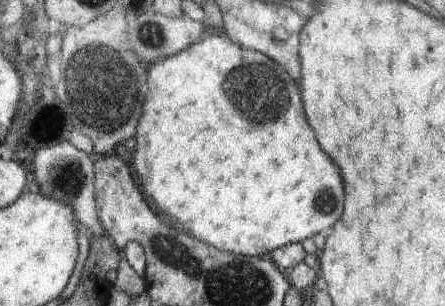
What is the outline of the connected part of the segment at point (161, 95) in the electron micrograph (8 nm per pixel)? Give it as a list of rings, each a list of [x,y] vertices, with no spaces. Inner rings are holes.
[[[213,31],[207,32],[202,40],[196,44],[190,44],[183,52],[154,63],[147,74],[150,90],[144,102],[144,112],[138,122],[136,152],[134,152],[132,164],[134,164],[136,176],[140,178],[144,194],[152,198],[154,208],[162,216],[166,216],[174,226],[178,226],[178,229],[196,236],[198,240],[220,251],[248,257],[268,257],[278,248],[283,248],[288,244],[302,243],[317,234],[325,234],[334,222],[338,222],[342,214],[342,204],[344,204],[344,186],[342,186],[340,170],[320,150],[318,140],[302,110],[300,90],[290,80],[288,72],[276,64],[276,60],[271,60],[260,52],[242,48],[220,31]]]

